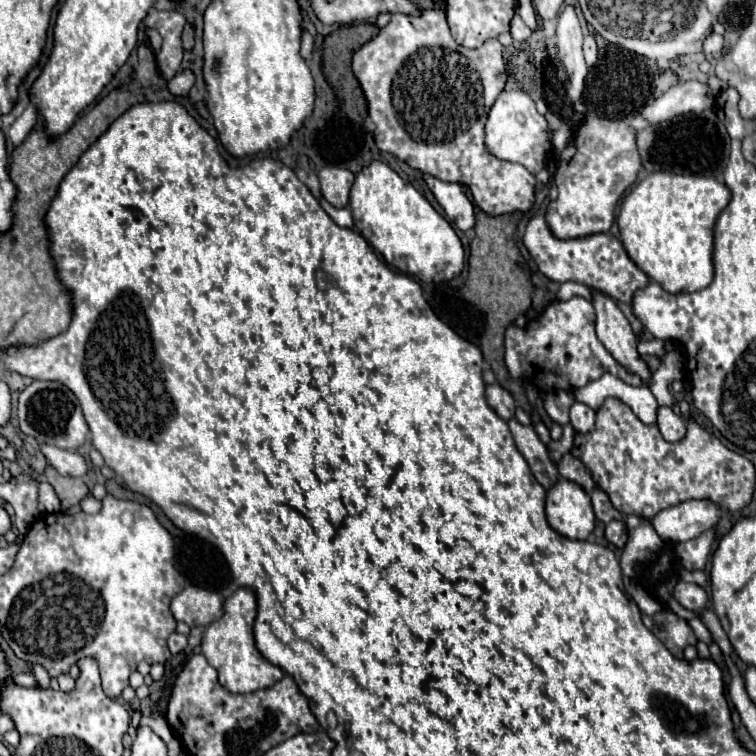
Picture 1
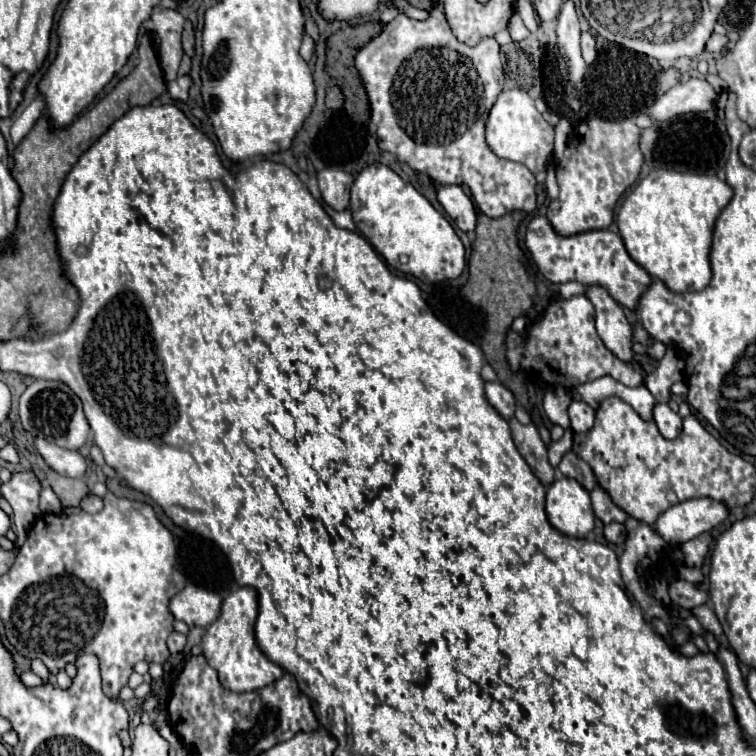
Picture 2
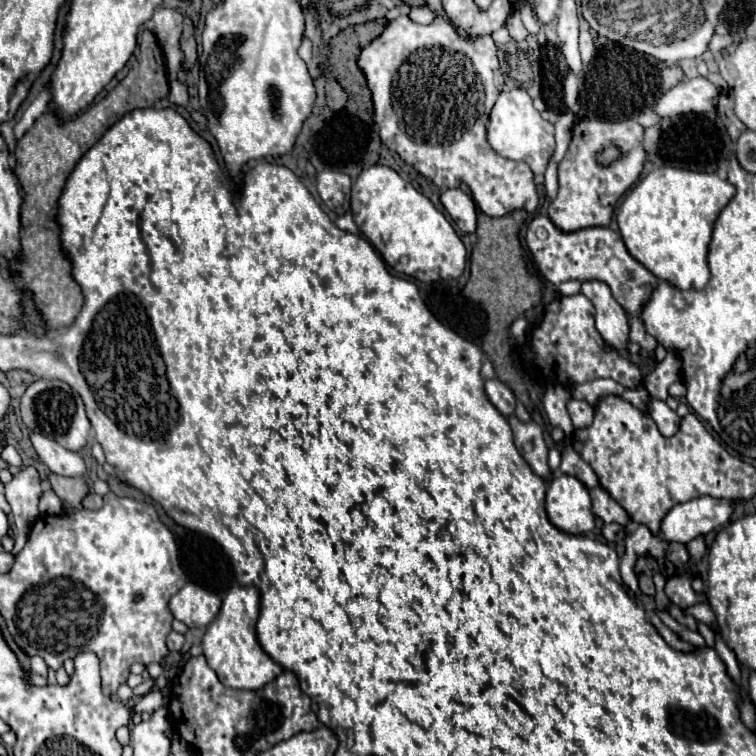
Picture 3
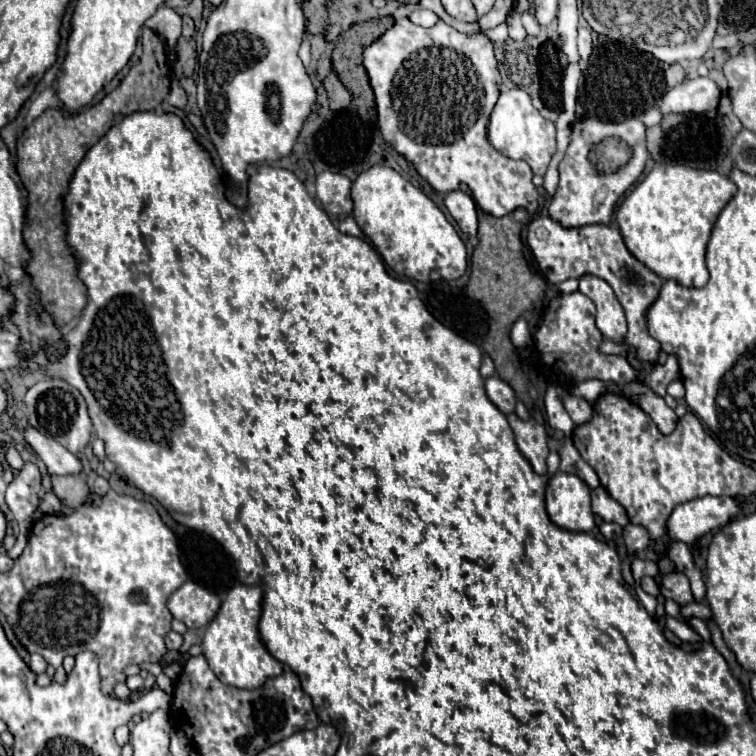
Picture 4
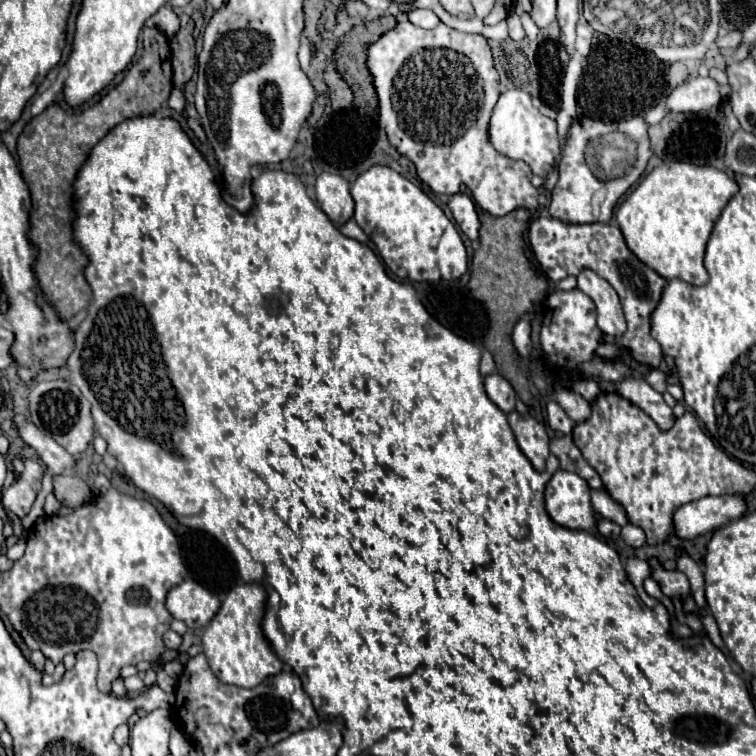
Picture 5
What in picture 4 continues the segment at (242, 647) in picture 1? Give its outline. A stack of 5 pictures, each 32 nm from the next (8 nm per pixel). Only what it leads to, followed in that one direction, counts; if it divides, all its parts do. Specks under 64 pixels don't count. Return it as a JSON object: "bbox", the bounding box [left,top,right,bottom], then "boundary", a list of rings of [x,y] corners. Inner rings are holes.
{"bbox":[202,584,284,688],"boundary":[[[238,584],[228,592],[216,618],[206,626],[202,638],[204,656],[212,672],[224,684],[236,688],[258,688],[268,678],[278,676],[284,670],[284,666],[266,650],[258,632],[258,622],[262,616],[262,600],[264,600],[264,592],[260,586]]]}

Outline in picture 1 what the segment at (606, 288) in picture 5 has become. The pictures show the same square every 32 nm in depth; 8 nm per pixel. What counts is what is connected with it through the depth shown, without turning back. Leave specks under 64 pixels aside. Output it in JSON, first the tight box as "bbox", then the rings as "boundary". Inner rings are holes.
{"bbox":[592,290,650,384],"boundary":[[[592,290],[592,304],[596,308],[596,334],[600,342],[624,368],[638,374],[642,382],[648,384],[650,372],[636,352],[636,334],[622,310],[600,290]]]}

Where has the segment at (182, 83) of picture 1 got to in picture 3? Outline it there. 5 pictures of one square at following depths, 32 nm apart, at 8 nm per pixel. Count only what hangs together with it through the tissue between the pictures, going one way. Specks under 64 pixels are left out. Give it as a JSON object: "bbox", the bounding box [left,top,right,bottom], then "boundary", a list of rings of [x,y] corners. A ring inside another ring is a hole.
{"bbox":[168,80,188,106],"boundary":[[[178,80],[170,82],[170,94],[168,94],[168,100],[172,104],[178,104],[178,106],[186,106],[188,102],[188,92],[186,92],[186,86],[180,84]]]}

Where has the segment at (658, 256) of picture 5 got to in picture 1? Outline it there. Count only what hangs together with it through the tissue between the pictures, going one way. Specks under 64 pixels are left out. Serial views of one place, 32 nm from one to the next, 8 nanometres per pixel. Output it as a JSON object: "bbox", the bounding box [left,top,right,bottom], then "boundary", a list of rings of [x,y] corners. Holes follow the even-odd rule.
{"bbox":[618,172,732,292],"boundary":[[[652,172],[648,178],[638,182],[624,198],[618,214],[620,240],[632,258],[632,262],[648,274],[650,280],[662,284],[666,292],[696,292],[706,288],[714,278],[712,268],[712,238],[718,214],[730,202],[732,192],[728,186],[712,176],[696,174],[674,174],[674,172]]]}

